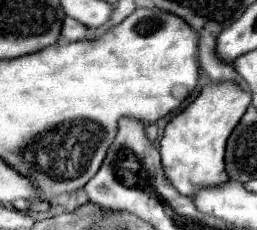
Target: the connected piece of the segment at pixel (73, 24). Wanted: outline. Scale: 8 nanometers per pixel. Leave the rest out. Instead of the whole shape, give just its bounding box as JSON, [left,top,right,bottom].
[60,18,90,42]

